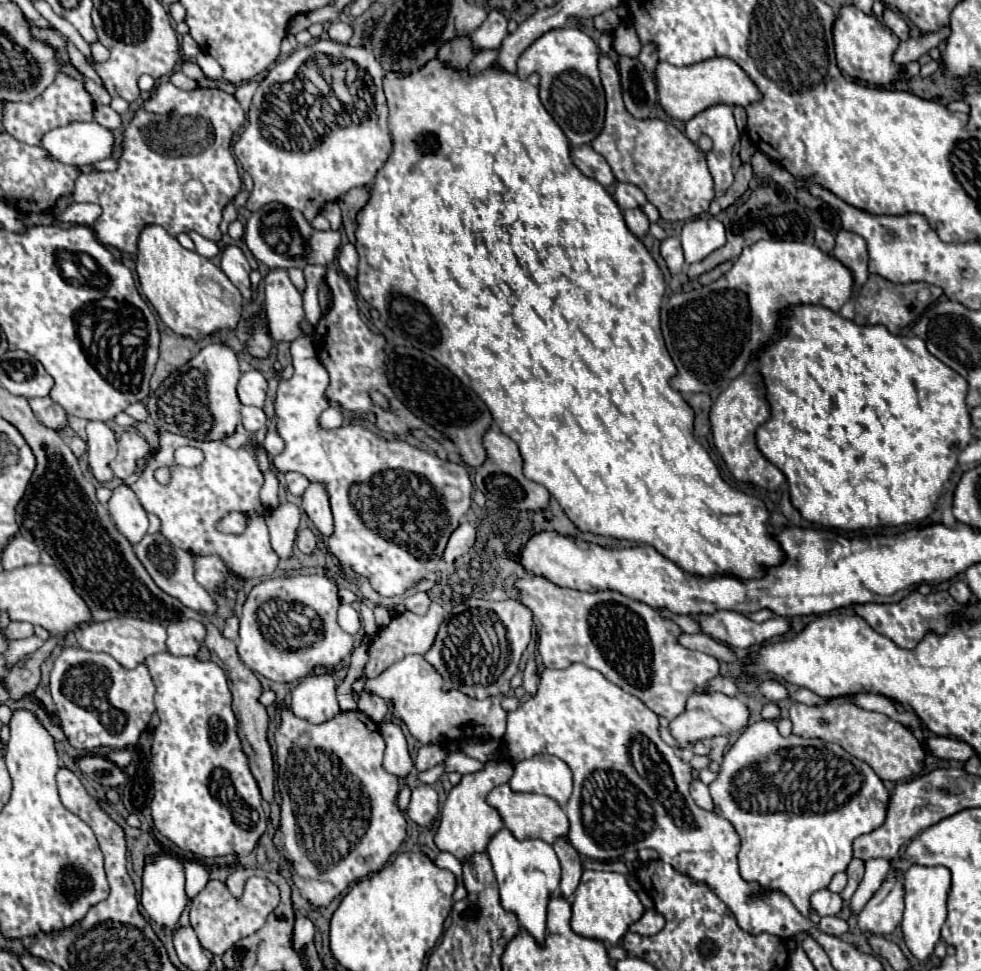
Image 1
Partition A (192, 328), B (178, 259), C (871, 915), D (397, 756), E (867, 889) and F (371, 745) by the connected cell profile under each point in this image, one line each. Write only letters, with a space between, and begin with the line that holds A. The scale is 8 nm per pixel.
A B
C
D
E
F

